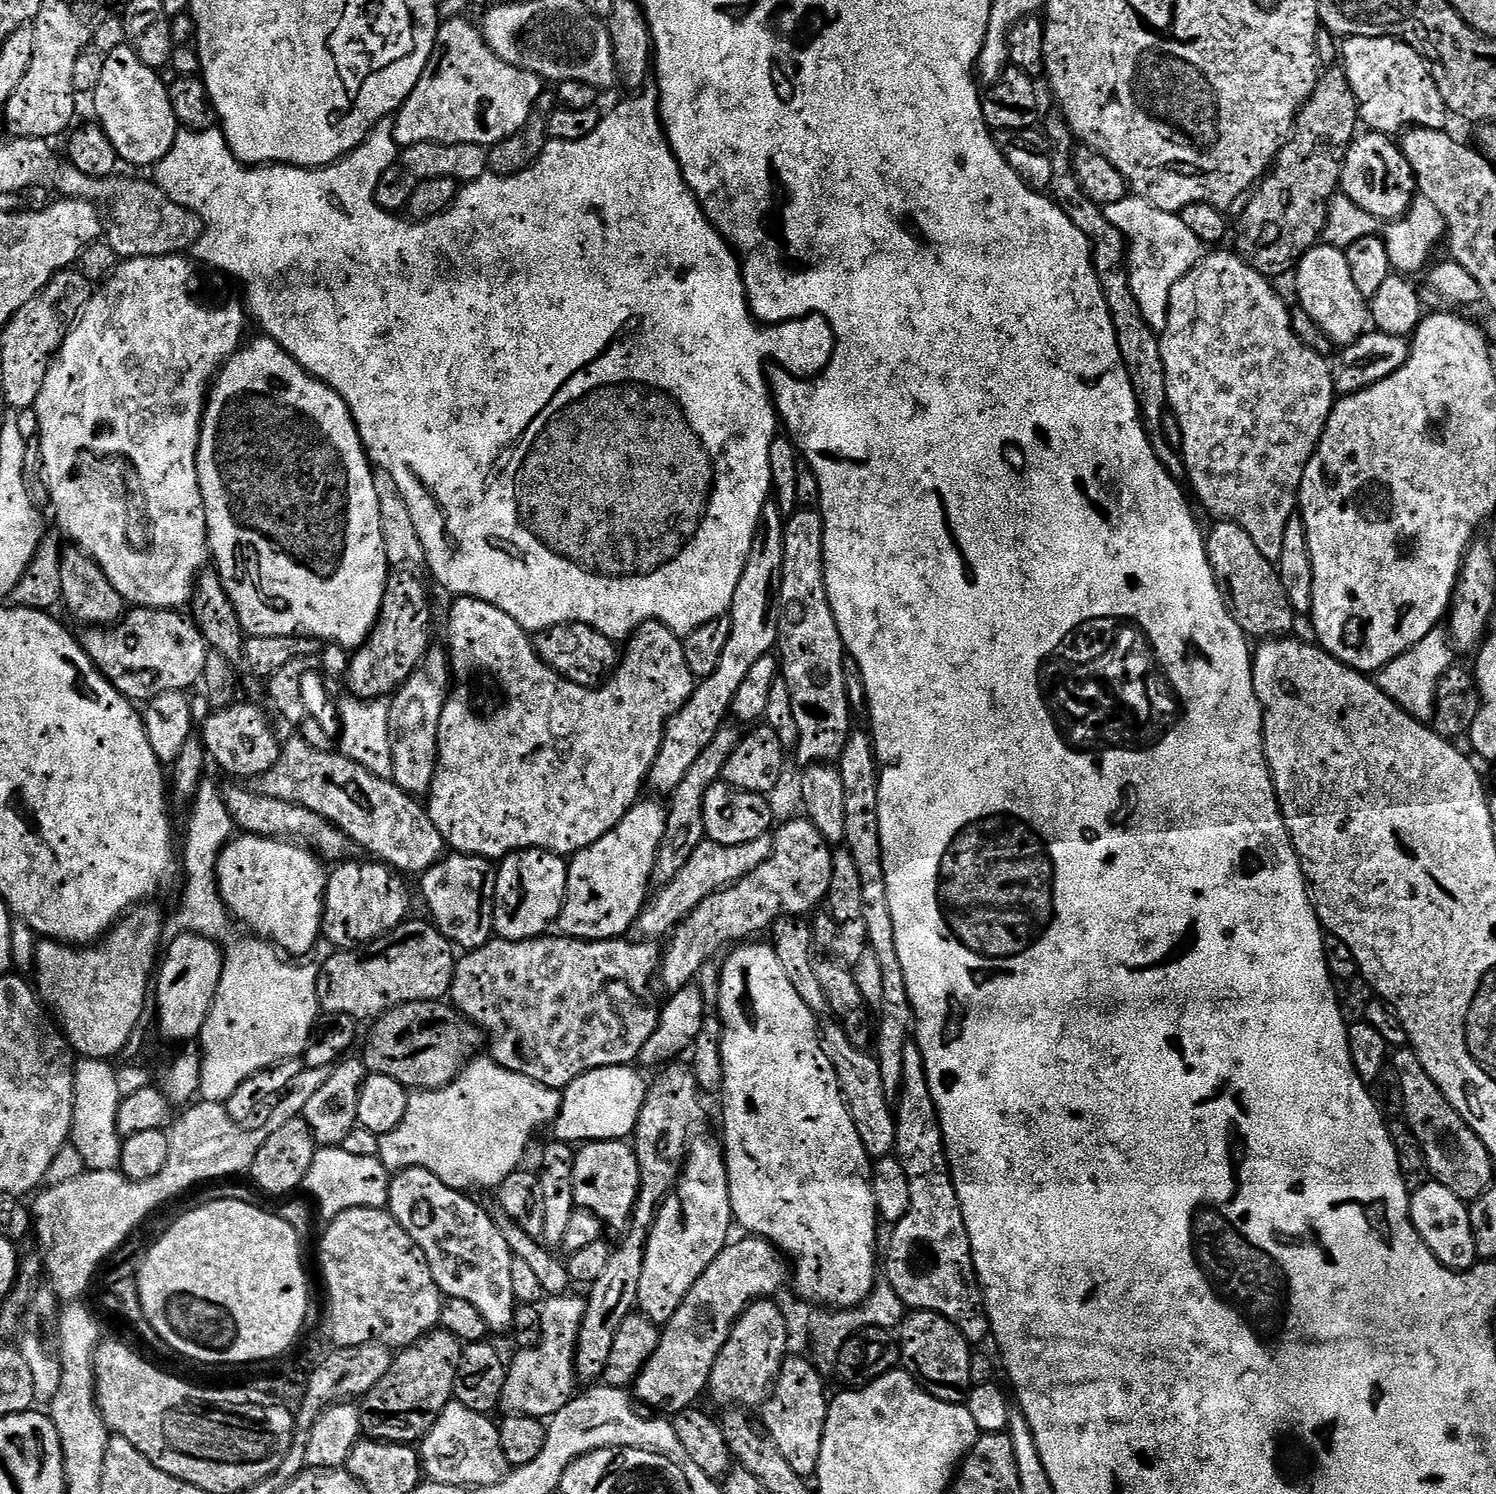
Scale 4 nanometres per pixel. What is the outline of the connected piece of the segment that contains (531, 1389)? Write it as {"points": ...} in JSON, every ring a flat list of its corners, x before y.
{"points":[[565,1294,548,1296,540,1308,541,1343,536,1348,521,1348,508,1364,506,1386,502,1386,500,1408,517,1416,551,1418,577,1395,576,1339,584,1317,585,1297]]}

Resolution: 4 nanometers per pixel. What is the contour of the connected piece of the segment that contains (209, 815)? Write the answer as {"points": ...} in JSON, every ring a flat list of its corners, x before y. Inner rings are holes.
{"points":[[211,778,205,779,194,797,192,818,188,822,188,837,184,840,182,872,184,868,184,901,180,904,180,916,189,933,204,936,207,940,224,942,234,925,233,917,220,897,220,884,216,880,216,867,220,852,233,839,234,825,230,810,226,810,224,793]]}

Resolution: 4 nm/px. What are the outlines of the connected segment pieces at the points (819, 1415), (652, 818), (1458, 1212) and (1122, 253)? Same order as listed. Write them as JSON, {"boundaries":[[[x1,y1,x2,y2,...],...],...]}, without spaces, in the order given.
{"boundaries":[[[795,1354,785,1359,776,1376,776,1383,772,1386,770,1399,766,1404,769,1416,764,1420,766,1430,774,1438,774,1442,778,1442,778,1450,782,1450,786,1462,790,1462,794,1469,794,1474,805,1478,815,1477,818,1470,830,1403,830,1392,824,1389,824,1380,820,1377,821,1369,809,1360]],[[641,799,633,804,622,822,614,826,614,830,602,834,598,842,586,846,568,860,566,894,558,921,559,931,563,935,574,940,615,940,628,934,631,928,633,931,634,925,640,919,640,913,644,911,644,906,650,899,648,888,650,889,652,884,652,871,658,858,660,843,666,834,667,817,668,809,663,803]],[[1429,1179,1420,1189,1410,1196,1410,1218,1426,1246,1448,1268,1456,1272,1467,1272,1477,1263,1478,1257,1474,1246,1474,1230,1470,1226,1469,1205,1446,1190,1437,1180]],[[1059,115,1048,120,1046,135,1054,149,1052,157,1051,195,1056,204,1082,234,1088,236,1092,244,1092,261,1096,267,1096,277,1102,286,1102,294,1106,298,1106,306,1110,310,1110,318,1114,322,1114,330,1118,338,1118,350,1122,354,1122,362,1130,374,1130,382,1134,386,1136,401,1140,407,1140,419,1148,432,1148,440,1154,446,1162,466,1170,475,1180,478,1185,475,1183,455,1164,437,1164,412,1169,411,1168,395,1166,394,1166,370,1162,366,1162,350,1160,336,1146,322,1138,298,1134,298,1134,290,1130,290,1130,274,1126,267,1128,245,1123,234,1106,218,1103,207,1096,204,1084,193,1076,173,1072,170,1074,155,1074,137,1068,123]]]}

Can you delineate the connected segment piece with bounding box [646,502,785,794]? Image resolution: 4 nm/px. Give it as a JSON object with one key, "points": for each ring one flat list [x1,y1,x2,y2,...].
{"points":[[770,502,762,510,760,525,750,550,750,558,746,562,746,570,738,582,738,590,734,590,734,602,730,609,732,630,730,642,726,642,726,650,722,650,722,658,718,662,718,670,710,674,710,678,700,680,690,694,690,698,668,720,664,727,662,746,658,750,658,758,654,758,652,769,648,772,647,787,656,792,671,794,686,778,690,766,698,759,698,754,710,746,714,734,725,727,727,716,732,712,732,703,736,701,738,686,746,678,746,673,754,667,758,658,769,655,777,647,780,631,780,587,782,586,782,562,784,561,784,521,780,508]]}

